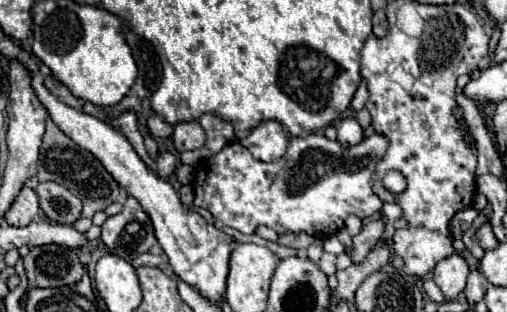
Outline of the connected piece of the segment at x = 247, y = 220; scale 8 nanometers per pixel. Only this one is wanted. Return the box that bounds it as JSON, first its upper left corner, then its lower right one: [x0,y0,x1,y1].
[194,132,386,238]

